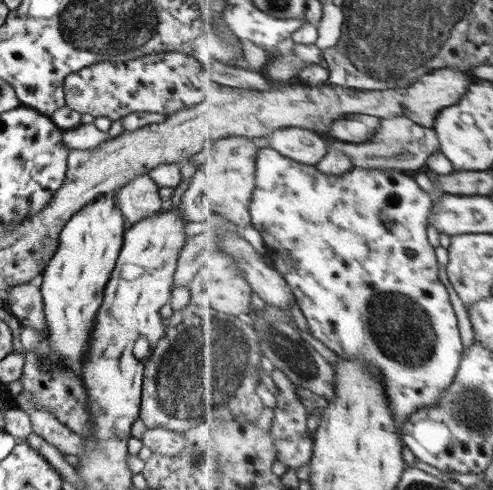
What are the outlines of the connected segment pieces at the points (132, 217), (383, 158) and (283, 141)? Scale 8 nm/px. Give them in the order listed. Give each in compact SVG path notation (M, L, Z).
M145 172L114 192L114 200L124 218L128 222L136 223L161 210L162 198L159 190L160 187Z
M397 117L382 120L382 129L368 142L356 144L337 141L332 143L350 155L354 159L356 167L405 171L424 168L429 163L430 157L437 150L441 150L442 141L435 128L426 128L407 117Z
M284 128L276 131L271 138L271 146L284 156L304 164L316 165L330 150L330 141L323 140L319 133L306 128Z

